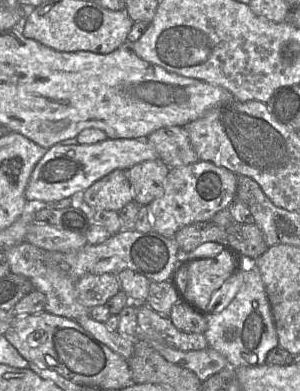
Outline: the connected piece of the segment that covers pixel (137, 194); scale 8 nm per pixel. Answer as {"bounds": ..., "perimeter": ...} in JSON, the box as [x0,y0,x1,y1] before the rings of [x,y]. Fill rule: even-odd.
{"bounds":[126,158,170,206],"perimeter":[[[159,158],[144,161],[126,170],[133,200],[140,206],[148,206],[155,198],[160,197],[169,170],[170,168]]]}

